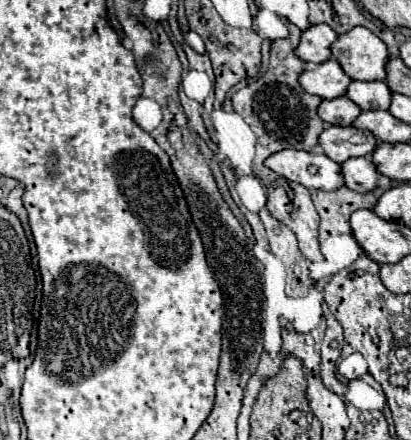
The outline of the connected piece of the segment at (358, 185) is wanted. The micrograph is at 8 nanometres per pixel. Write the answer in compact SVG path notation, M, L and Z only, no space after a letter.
M353 157L347 159L343 165L343 177L345 177L345 185L357 193L369 193L377 187L377 179L381 177L381 173L377 171L377 167L373 165L373 161L369 157Z

